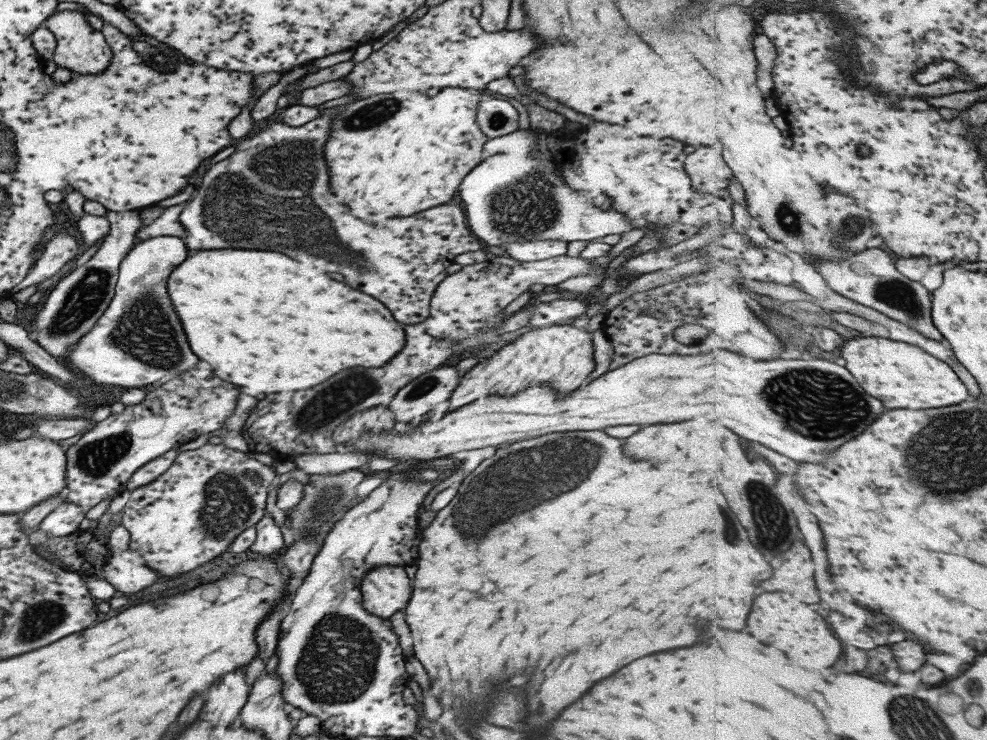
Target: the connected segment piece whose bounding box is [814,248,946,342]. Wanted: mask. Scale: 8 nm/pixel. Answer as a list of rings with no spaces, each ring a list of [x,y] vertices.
[[[874,248],[874,250],[852,254],[840,262],[828,259],[814,264],[814,266],[821,272],[820,274],[828,281],[828,284],[841,295],[880,310],[901,323],[909,324],[928,338],[946,342],[943,331],[940,332],[932,320],[932,303],[934,301],[932,294],[934,292],[930,292],[928,288],[924,288],[924,284],[903,274],[903,271],[896,266],[894,256],[892,258],[890,256],[892,256],[890,252]]]

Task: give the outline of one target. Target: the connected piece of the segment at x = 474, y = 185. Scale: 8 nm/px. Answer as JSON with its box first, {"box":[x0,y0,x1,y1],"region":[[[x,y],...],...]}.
{"box":[460,154,633,246],"region":[[[494,154],[486,157],[474,170],[470,171],[460,183],[460,198],[466,208],[468,226],[473,235],[481,242],[490,246],[506,246],[512,242],[530,242],[530,240],[582,240],[590,242],[608,236],[608,234],[622,234],[633,229],[633,224],[614,207],[603,209],[586,202],[586,198],[572,190],[564,180],[556,176],[556,168],[548,156],[534,158],[534,156],[510,156],[510,154]]]}

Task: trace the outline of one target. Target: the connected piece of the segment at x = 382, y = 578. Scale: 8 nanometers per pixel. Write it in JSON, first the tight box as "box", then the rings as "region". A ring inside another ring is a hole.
{"box":[359,565,412,620],"region":[[[392,565],[369,570],[359,586],[364,608],[376,618],[392,620],[392,615],[404,609],[412,594],[406,572],[403,567]]]}

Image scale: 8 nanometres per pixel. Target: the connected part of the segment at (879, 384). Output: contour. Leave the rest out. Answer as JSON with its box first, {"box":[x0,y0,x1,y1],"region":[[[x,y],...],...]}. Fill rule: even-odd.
{"box":[844,338,970,408],"region":[[[856,338],[844,346],[844,358],[856,378],[864,382],[868,394],[876,394],[876,398],[884,400],[888,408],[944,408],[962,404],[970,398],[970,388],[948,362],[908,342],[896,342],[890,338]]]}

